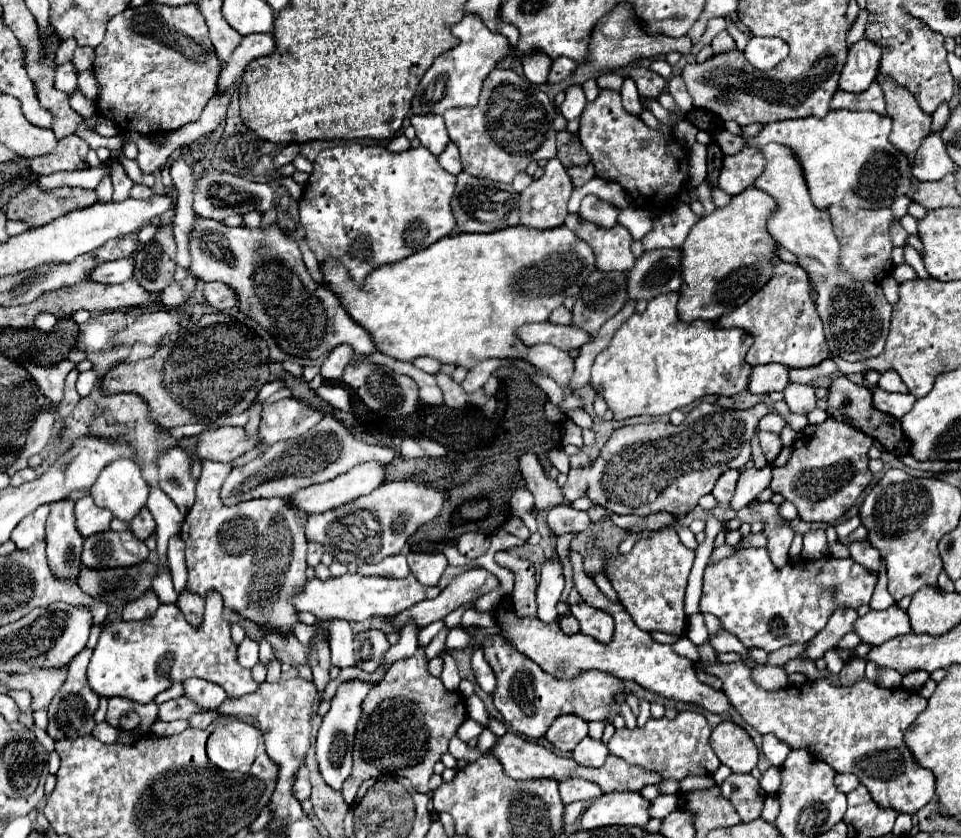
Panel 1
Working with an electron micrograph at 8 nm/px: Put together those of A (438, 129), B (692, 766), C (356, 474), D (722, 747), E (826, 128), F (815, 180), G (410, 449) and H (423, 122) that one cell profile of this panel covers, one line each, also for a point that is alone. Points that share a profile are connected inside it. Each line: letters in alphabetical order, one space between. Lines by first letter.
A H
B
C
D
E F
G

